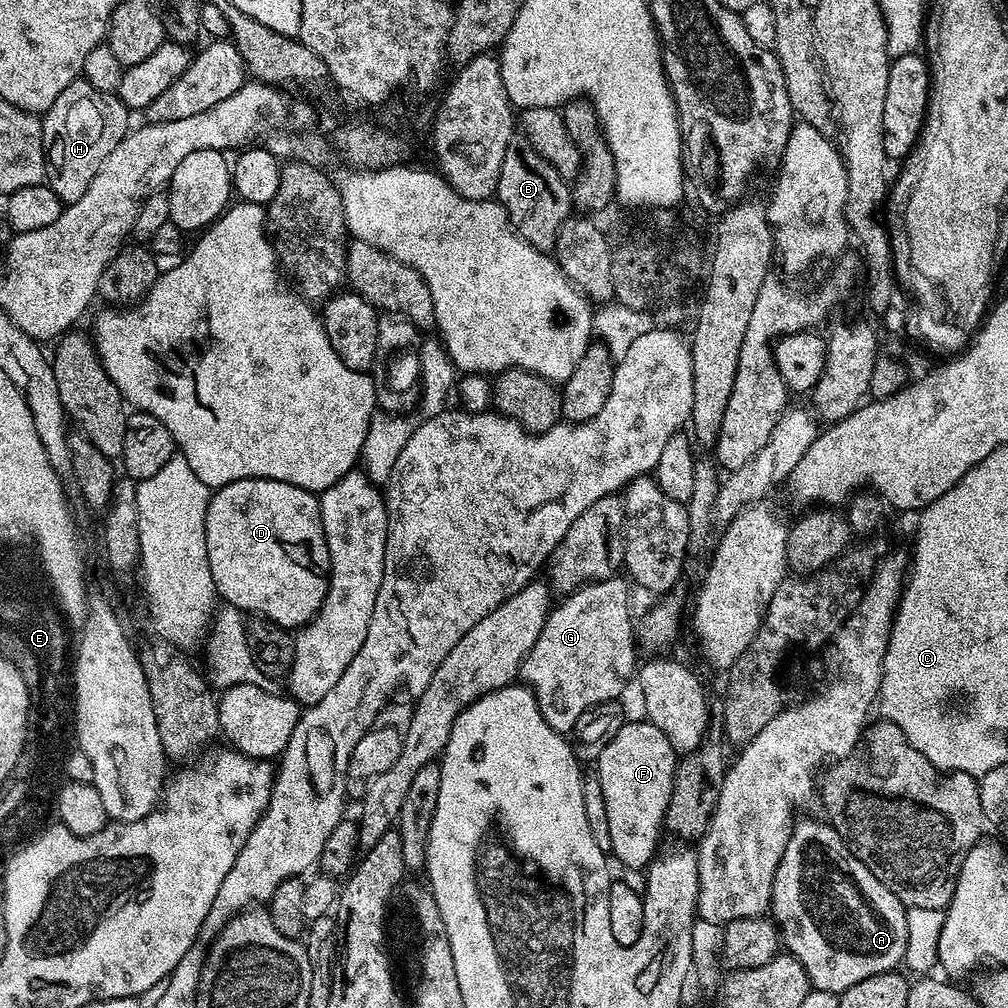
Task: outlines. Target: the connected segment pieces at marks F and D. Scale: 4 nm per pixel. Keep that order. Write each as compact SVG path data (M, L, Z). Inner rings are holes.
M629 719L622 730L610 738L606 750L594 761L594 774L600 779L602 798L606 798L611 855L617 856L628 868L644 870L658 852L656 843L670 806L678 754L658 726L649 724L647 719L639 719Z
M239 480L215 489L211 493L206 510L206 558L210 562L210 578L214 578L216 595L225 605L232 605L244 614L255 614L285 630L299 630L316 617L317 610L328 593L330 554L324 537L324 527L320 517L320 502L317 493L307 492L293 484L277 480Z

